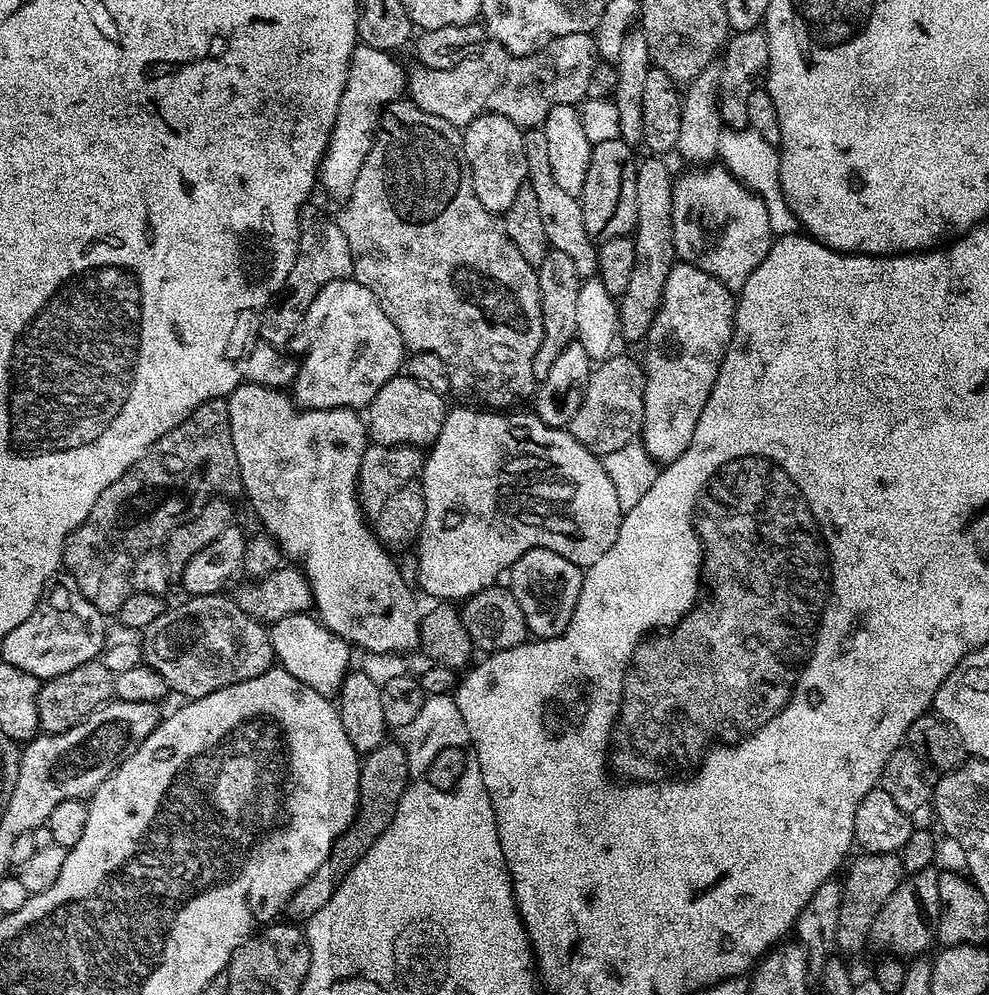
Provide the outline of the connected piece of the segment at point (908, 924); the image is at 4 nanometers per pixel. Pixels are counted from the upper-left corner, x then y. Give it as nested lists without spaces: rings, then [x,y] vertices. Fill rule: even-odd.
[[[930,867],[923,868],[913,873],[909,878],[902,880],[899,887],[890,895],[873,920],[868,932],[868,944],[871,949],[873,947],[885,948],[888,951],[885,953],[896,958],[917,958],[923,957],[927,953],[926,950],[931,940],[934,940],[934,936],[933,933],[931,936],[930,928],[924,920],[919,906],[939,907],[938,876],[939,871],[935,867]]]

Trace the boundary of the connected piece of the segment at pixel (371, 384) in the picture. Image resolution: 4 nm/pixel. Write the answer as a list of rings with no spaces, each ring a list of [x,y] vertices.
[[[344,282],[337,288],[340,289],[333,294],[332,301],[329,302],[328,309],[324,312],[324,321],[321,322],[320,329],[316,332],[316,341],[309,346],[308,353],[305,354],[304,360],[302,356],[302,363],[296,369],[296,378],[290,385],[290,392],[294,397],[295,403],[304,410],[308,408],[363,409],[365,406],[372,403],[372,399],[374,399],[374,397],[378,394],[380,387],[382,387],[388,380],[391,380],[393,376],[397,375],[402,368],[402,364],[396,360],[396,335],[398,335],[398,330],[394,326],[394,322],[390,322],[390,318],[386,318],[386,314],[380,308],[380,304],[374,298],[374,294],[371,290],[369,290],[369,288],[364,284],[358,284],[355,282]]]

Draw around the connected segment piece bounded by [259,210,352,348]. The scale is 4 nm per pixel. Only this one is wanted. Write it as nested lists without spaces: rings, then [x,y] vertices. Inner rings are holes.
[[[301,211],[300,243],[296,253],[296,261],[290,266],[290,274],[284,287],[278,293],[278,299],[270,302],[262,310],[264,321],[260,324],[259,339],[265,344],[273,344],[275,348],[284,348],[300,328],[304,320],[304,311],[316,300],[316,295],[331,280],[344,282],[352,276],[352,255],[348,239],[339,223],[332,220],[324,212]],[[280,300],[280,301],[279,301]],[[277,303],[277,304],[276,304]]]

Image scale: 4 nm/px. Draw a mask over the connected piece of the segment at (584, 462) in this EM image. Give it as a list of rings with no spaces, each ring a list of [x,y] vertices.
[[[456,408],[447,413],[444,417],[444,425],[440,431],[440,437],[431,445],[430,451],[427,453],[424,467],[422,469],[422,487],[424,490],[424,501],[426,502],[426,518],[422,522],[422,530],[418,537],[418,545],[420,544],[420,584],[429,592],[432,596],[437,596],[435,599],[440,602],[460,602],[465,598],[470,597],[475,592],[480,592],[481,589],[495,585],[496,580],[500,575],[507,573],[511,569],[512,563],[518,558],[522,558],[522,554],[526,554],[530,550],[535,548],[545,548],[551,552],[557,552],[562,554],[562,558],[566,558],[570,562],[574,562],[581,570],[587,570],[591,568],[594,562],[598,562],[598,558],[602,558],[602,554],[606,554],[606,550],[610,550],[610,546],[616,541],[616,533],[620,530],[620,522],[622,519],[622,513],[618,506],[618,490],[614,486],[614,482],[610,482],[610,474],[606,474],[601,457],[595,456],[590,450],[586,450],[584,444],[580,444],[573,437],[571,431],[563,428],[548,428],[542,423],[534,414],[528,414],[528,416],[508,416],[512,414],[505,414],[500,410],[483,410],[484,412],[475,412],[472,408]]]

